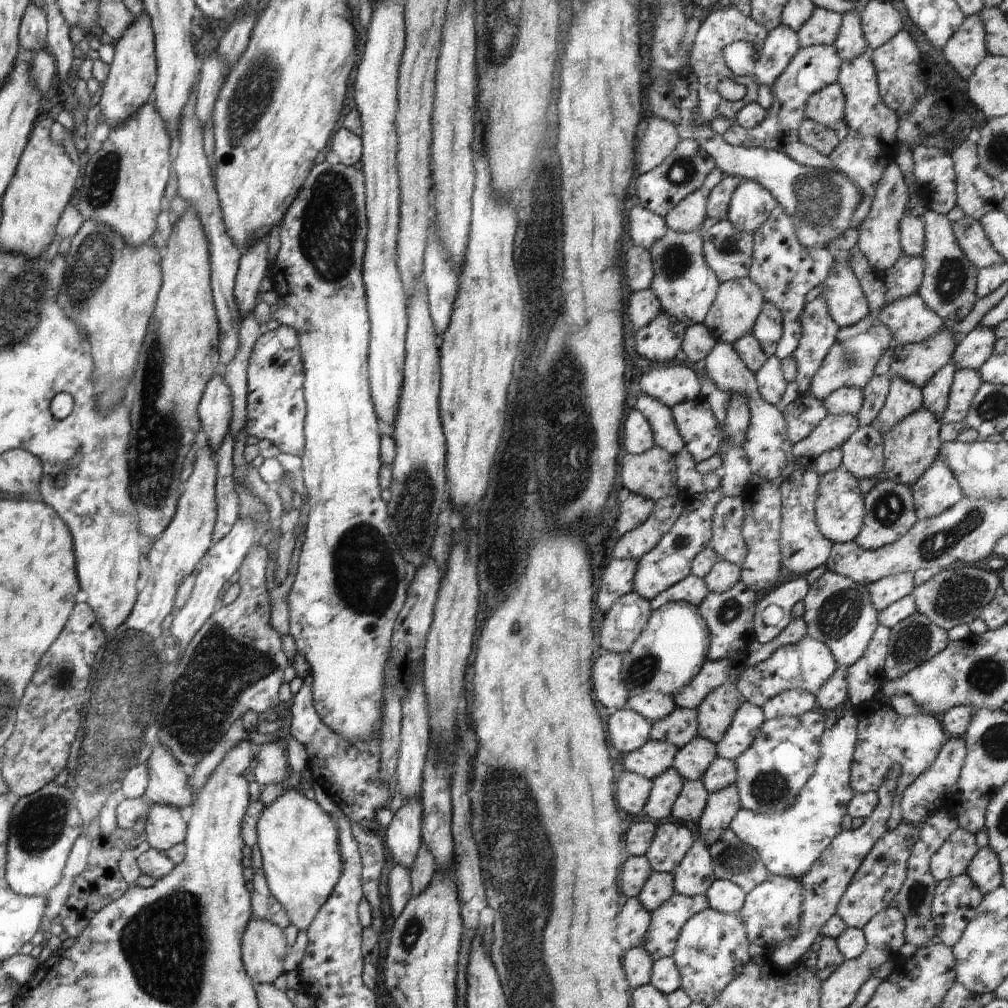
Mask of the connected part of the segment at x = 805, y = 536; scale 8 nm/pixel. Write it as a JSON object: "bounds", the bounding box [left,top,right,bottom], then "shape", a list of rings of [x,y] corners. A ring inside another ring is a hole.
{"bounds":[781,470,833,576],"shape":[[[804,470],[795,473],[794,482],[782,484],[781,496],[784,498],[781,516],[781,564],[783,564],[792,574],[806,576],[806,574],[822,564],[825,564],[830,557],[833,543],[827,540],[818,530],[815,522],[815,501],[819,486],[820,475],[818,472]]]}

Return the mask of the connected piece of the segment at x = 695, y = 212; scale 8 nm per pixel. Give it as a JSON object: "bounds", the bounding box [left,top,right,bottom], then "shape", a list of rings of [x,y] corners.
{"bounds":[663,166,727,232],"shape":[[[716,166],[704,180],[702,187],[697,189],[695,192],[692,192],[689,196],[686,196],[686,199],[683,199],[679,204],[676,204],[663,218],[666,222],[667,229],[671,229],[679,232],[691,232],[695,229],[701,230],[701,225],[706,219],[706,208],[707,201],[709,200],[710,192],[718,185],[723,179],[726,179],[727,176],[724,172],[721,172]]]}

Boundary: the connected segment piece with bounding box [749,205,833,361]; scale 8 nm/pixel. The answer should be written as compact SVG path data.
M779 205L772 210L768 220L754 234L754 259L749 269L749 278L760 288L763 301L774 304L780 310L783 319L783 334L774 357L782 361L790 357L799 346L800 316L805 308L805 296L828 277L833 268L833 259L824 246L800 245L793 219Z

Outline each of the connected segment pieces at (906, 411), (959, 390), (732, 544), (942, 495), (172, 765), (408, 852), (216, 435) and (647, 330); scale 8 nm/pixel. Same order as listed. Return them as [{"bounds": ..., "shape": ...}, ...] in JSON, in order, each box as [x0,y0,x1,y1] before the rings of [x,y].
[{"bounds":[872,371,923,434],"shape":[[[890,371],[886,376],[889,378],[889,394],[883,410],[872,424],[882,434],[906,419],[906,416],[923,408],[922,390],[917,385],[900,376],[892,375]]]},{"bounds":[941,369,983,424],"shape":[[[973,369],[957,370],[941,419],[943,423],[952,424],[966,419],[972,400],[982,384],[983,381],[978,371]]]},{"bounds":[710,497,747,567],"shape":[[[725,497],[714,508],[712,539],[710,547],[724,559],[742,567],[747,547],[743,540],[743,500],[740,497]]]},{"bounds":[911,456,965,520],"shape":[[[940,456],[911,488],[919,520],[942,514],[965,496],[949,465]]]},{"bounds":[145,744,193,813],"shape":[[[160,744],[153,746],[147,766],[149,784],[145,796],[154,805],[172,806],[182,813],[188,813],[193,804],[189,775],[171,753]]]},{"bounds":[383,801,423,870],"shape":[[[409,801],[394,814],[394,819],[383,829],[385,848],[390,851],[394,864],[411,870],[414,860],[423,846],[420,801]]]},{"bounds":[197,370,231,453],"shape":[[[219,370],[217,374],[208,382],[206,389],[204,390],[200,405],[197,409],[197,414],[201,423],[201,430],[204,431],[206,438],[208,439],[208,447],[211,452],[214,453],[220,449],[224,438],[229,434],[231,424],[231,395],[223,384],[221,377],[219,376]]]},{"bounds":[636,312,685,362],"shape":[[[660,312],[647,326],[636,332],[636,350],[640,356],[652,360],[652,362],[668,362],[675,357],[676,352],[681,351],[685,328],[666,312]]]}]

